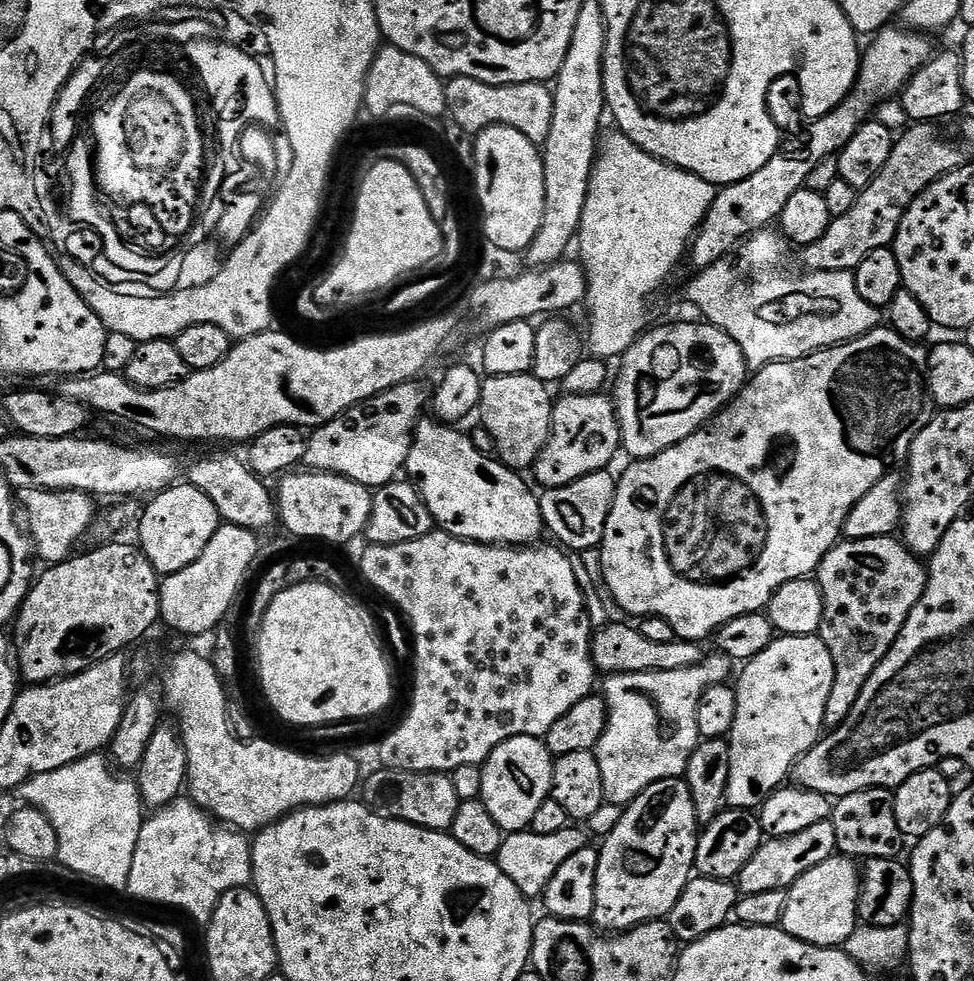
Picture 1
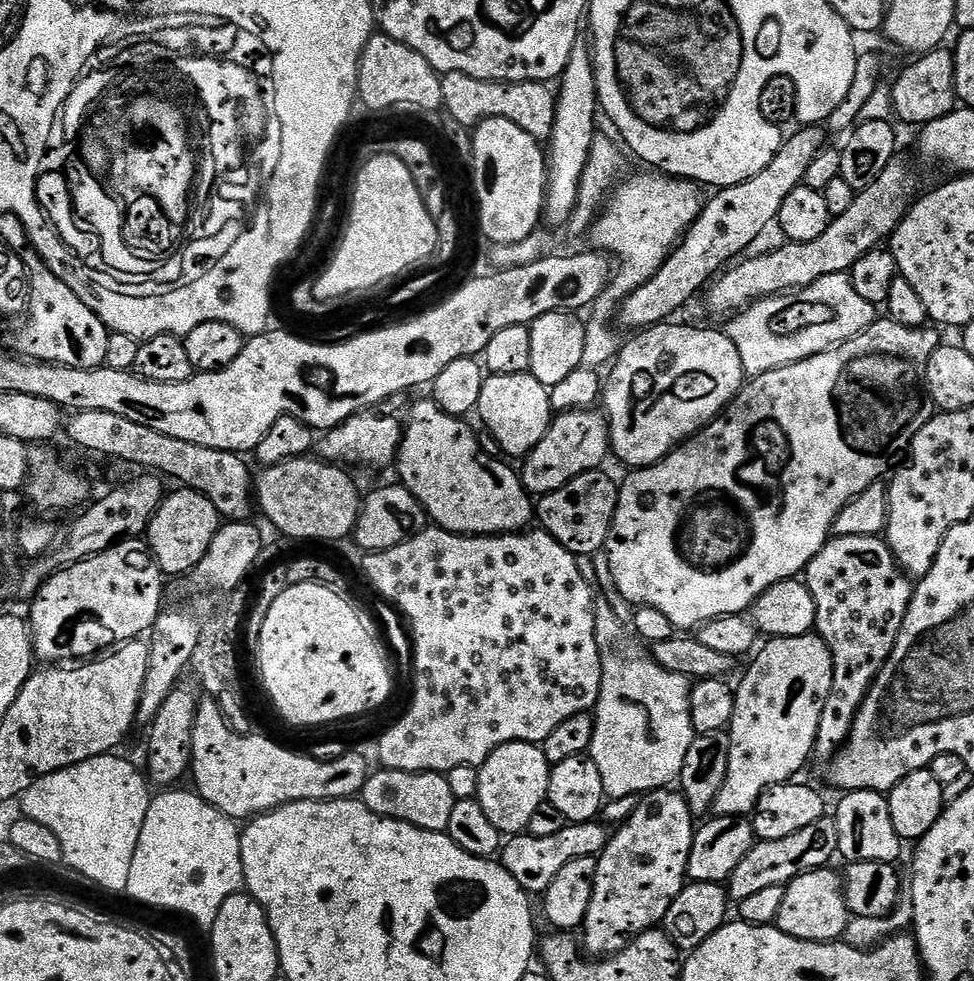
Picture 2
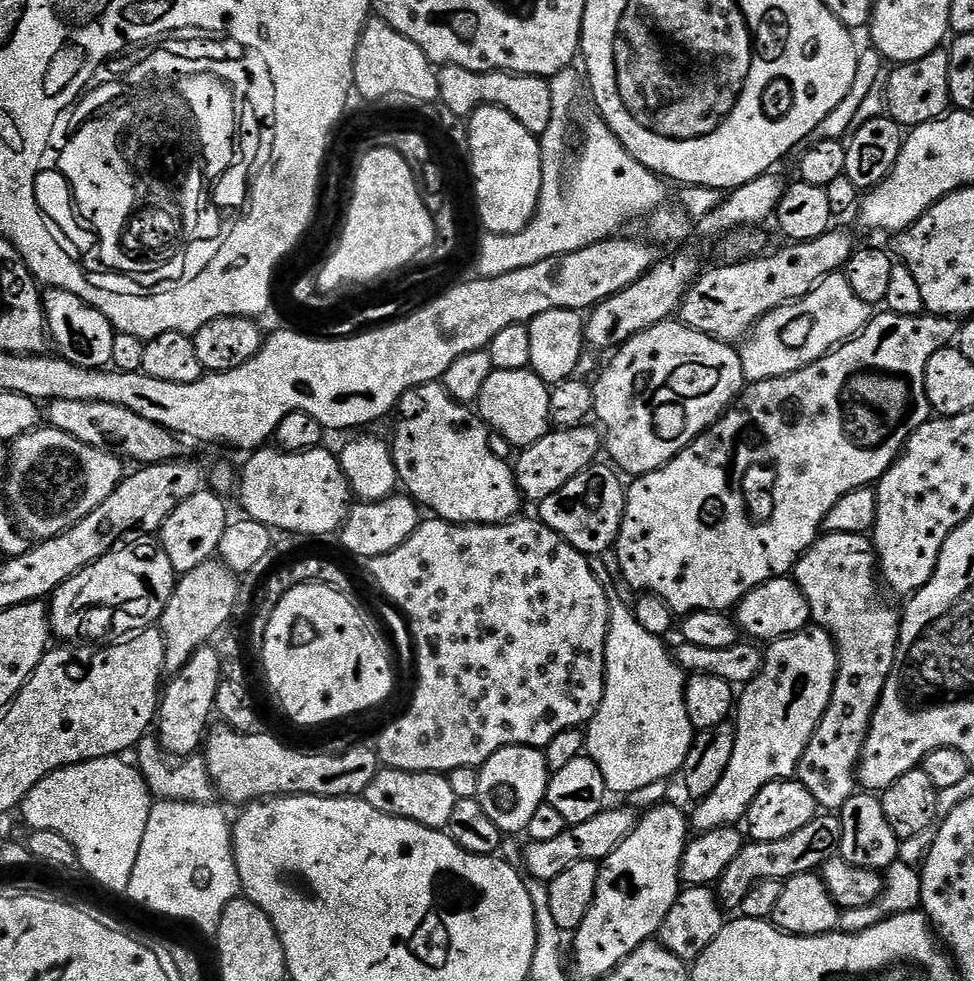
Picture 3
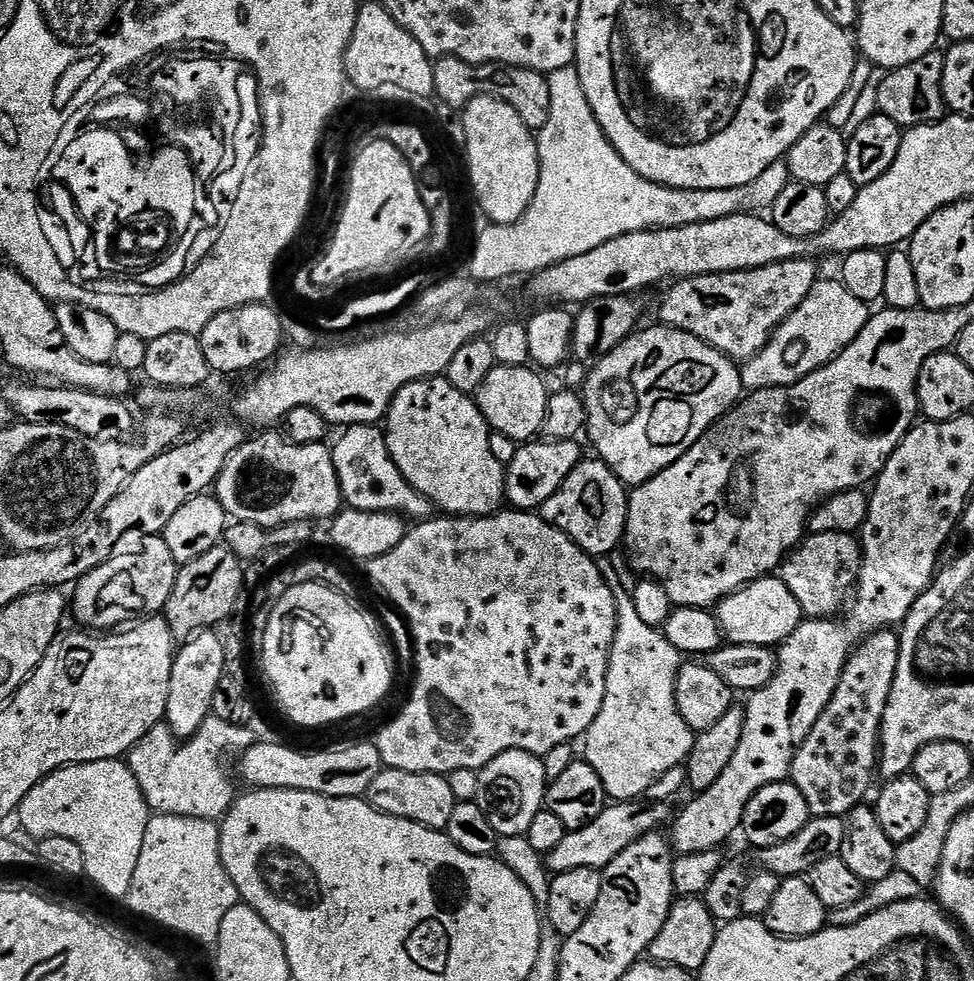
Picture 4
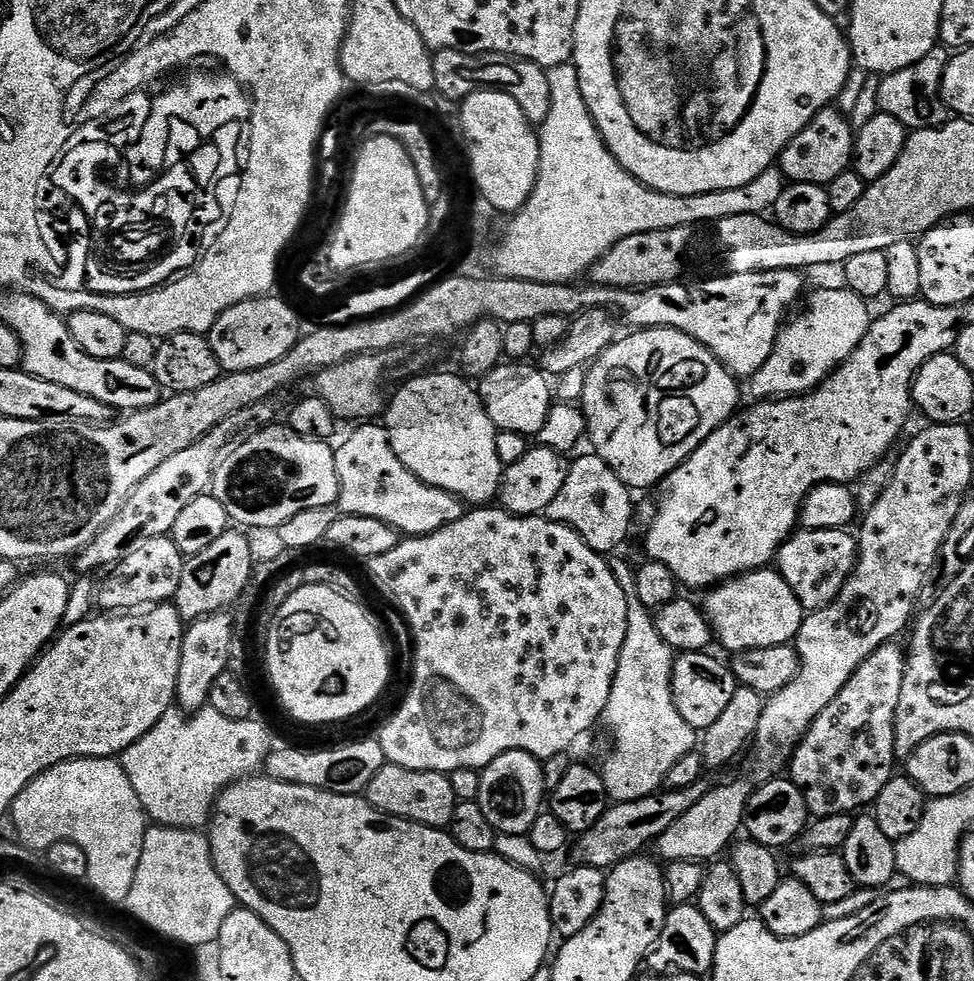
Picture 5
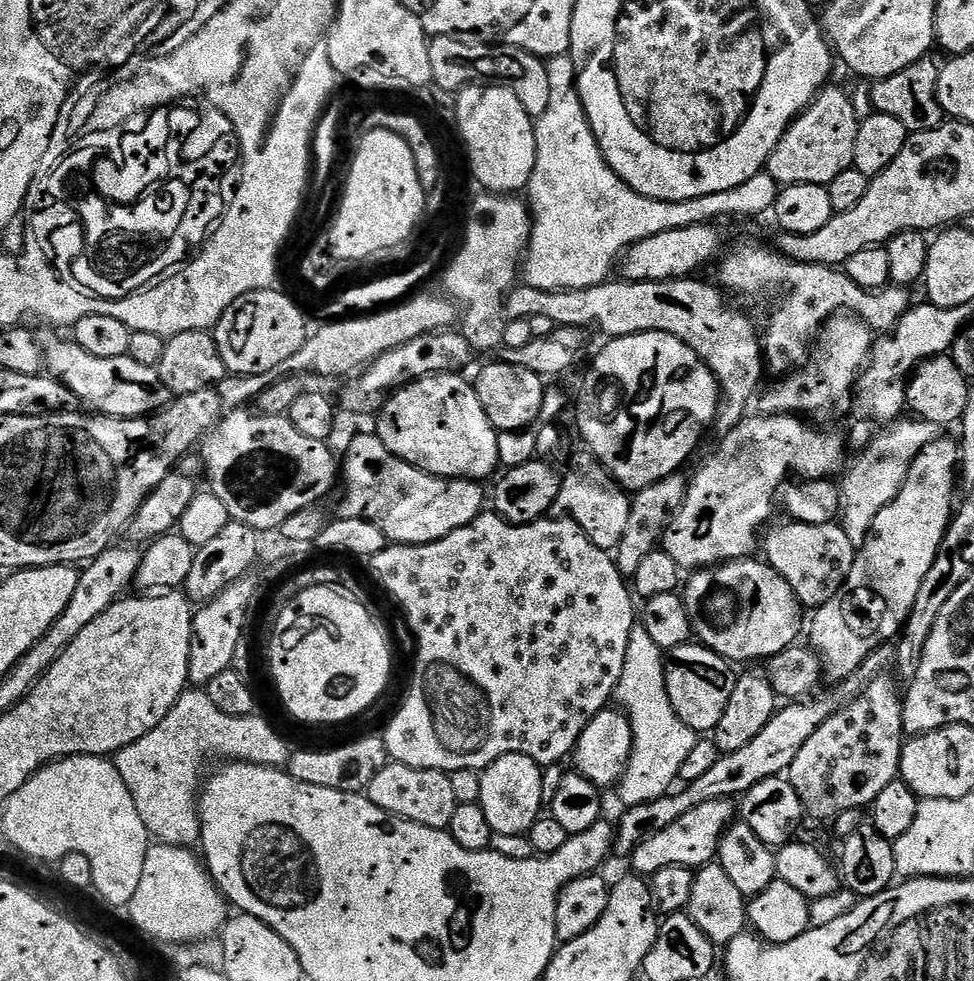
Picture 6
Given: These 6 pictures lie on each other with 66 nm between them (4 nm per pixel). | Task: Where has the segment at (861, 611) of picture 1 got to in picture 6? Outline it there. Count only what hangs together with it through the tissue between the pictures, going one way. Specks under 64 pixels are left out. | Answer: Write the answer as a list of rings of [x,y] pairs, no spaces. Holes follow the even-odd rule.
[[[788,522],[785,528],[776,528],[762,544],[762,552],[767,563],[794,590],[801,605],[805,609],[815,610],[822,607],[846,582],[850,574],[850,566],[856,561],[857,545],[850,542],[846,530],[839,523],[823,524],[798,524]],[[889,676],[874,677],[855,700],[849,700],[833,716],[826,718],[826,722],[806,738],[806,746],[798,750],[798,758],[794,758],[788,767],[786,779],[794,786],[805,813],[811,819],[813,816],[816,820],[832,822],[837,816],[846,814],[846,810],[867,809],[874,798],[878,798],[879,792],[900,776],[900,756],[906,743],[904,705],[901,693],[896,693],[897,681]]]

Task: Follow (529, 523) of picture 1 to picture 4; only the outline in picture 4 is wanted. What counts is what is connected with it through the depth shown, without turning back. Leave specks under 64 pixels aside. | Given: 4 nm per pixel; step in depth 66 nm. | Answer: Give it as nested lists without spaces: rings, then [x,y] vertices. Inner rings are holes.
[[[447,378],[416,380],[393,398],[387,424],[394,466],[435,509],[450,516],[490,516],[501,511],[506,500],[506,468],[490,454],[488,423],[469,393],[458,391]]]

